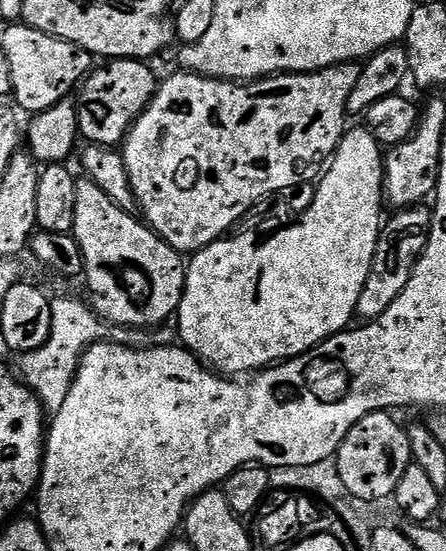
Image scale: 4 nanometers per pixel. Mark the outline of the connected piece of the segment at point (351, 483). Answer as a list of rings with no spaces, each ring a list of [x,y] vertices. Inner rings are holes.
[[[386,411],[361,418],[361,422],[357,422],[357,426],[353,426],[353,430],[349,430],[341,442],[337,453],[341,479],[346,495],[356,501],[394,497],[401,474],[405,474],[405,470],[413,463],[407,428],[399,425],[391,416],[394,415]]]

